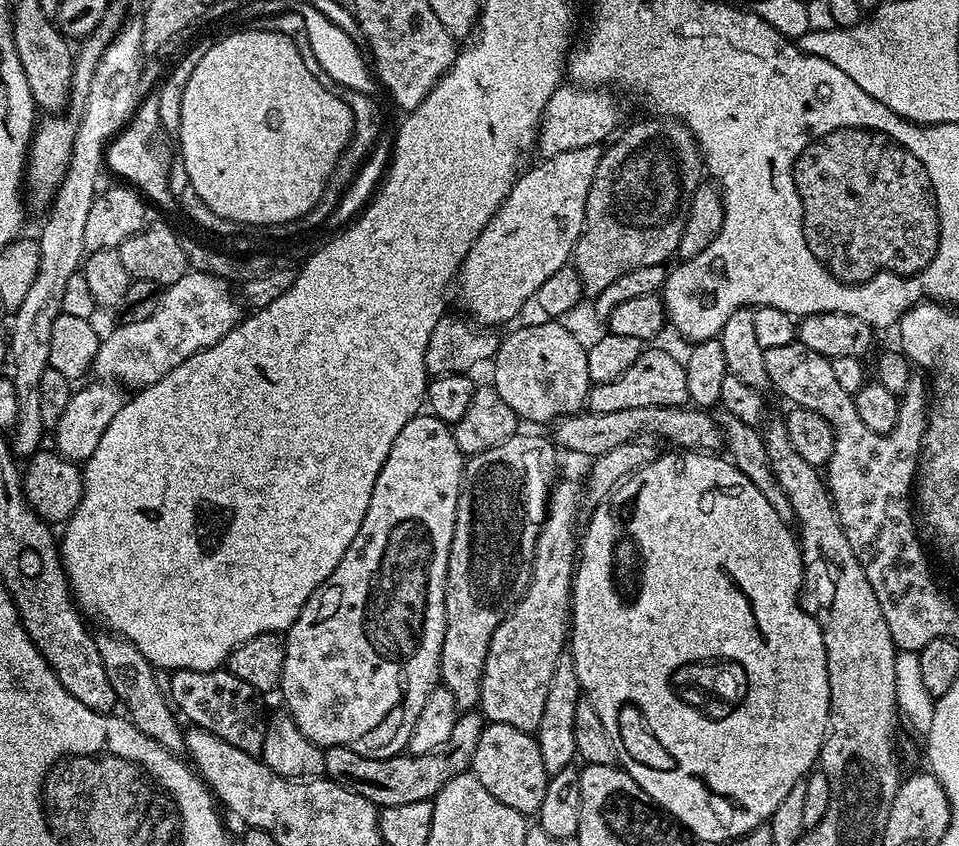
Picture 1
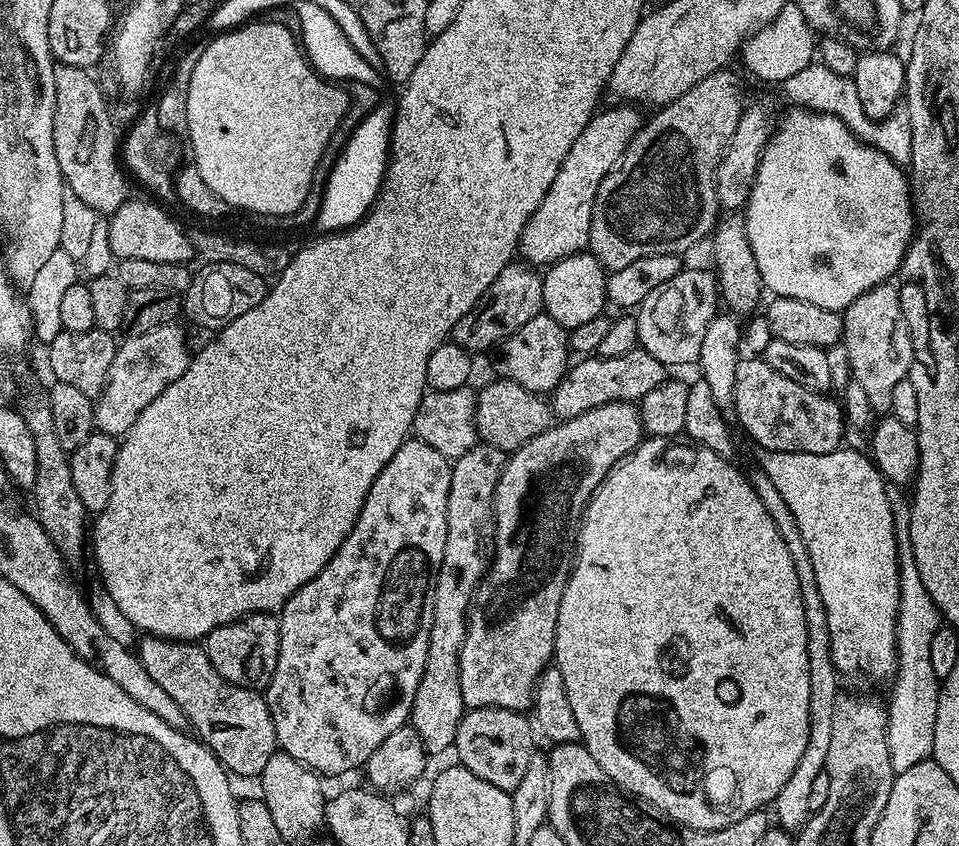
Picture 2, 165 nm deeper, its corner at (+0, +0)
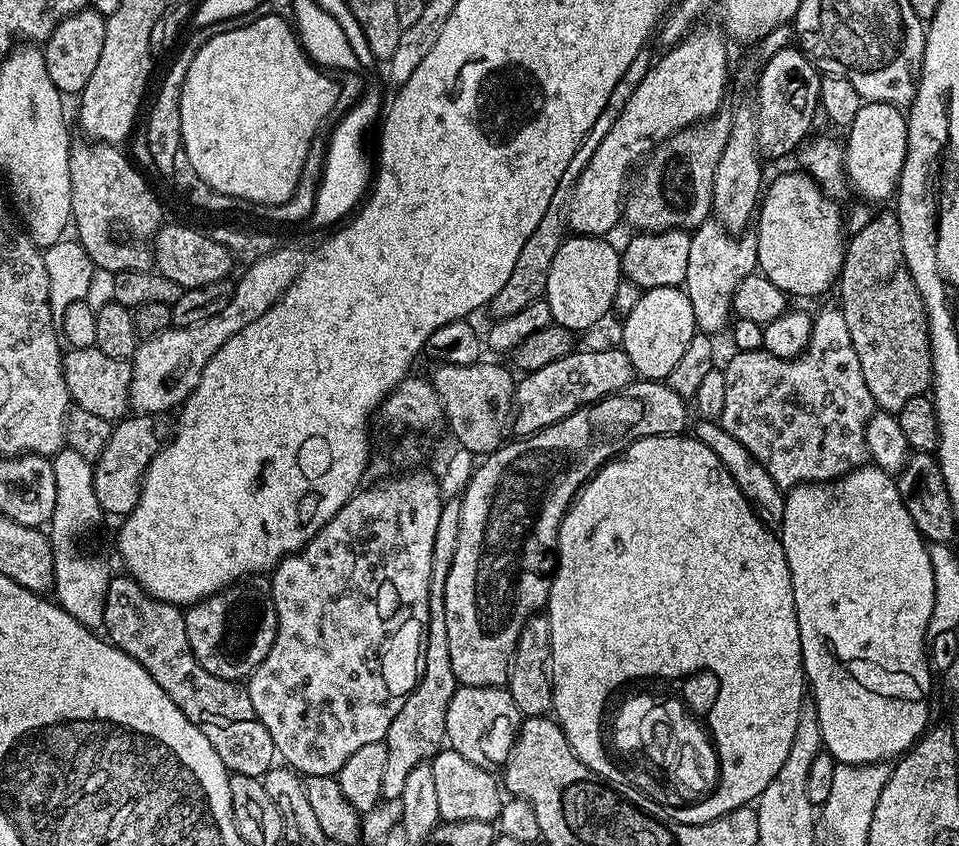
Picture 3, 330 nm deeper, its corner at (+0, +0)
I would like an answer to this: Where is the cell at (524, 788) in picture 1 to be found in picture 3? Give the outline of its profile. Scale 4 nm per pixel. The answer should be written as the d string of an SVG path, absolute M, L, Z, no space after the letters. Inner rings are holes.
M460 686L446 711L446 744L451 751L462 754L466 762L474 762L474 766L500 770L508 761L521 723L520 711L514 706L507 687Z

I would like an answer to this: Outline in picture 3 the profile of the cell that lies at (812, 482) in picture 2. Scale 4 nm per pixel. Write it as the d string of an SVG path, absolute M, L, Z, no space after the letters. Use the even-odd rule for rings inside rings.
M865 466L856 468L852 472L848 472L840 479L831 481L827 484L800 484L797 488L787 489L784 498L784 517L778 529L780 544L784 548L786 554L786 562L790 566L790 582L794 590L794 610L798 618L798 634L802 642L802 658L804 659L804 679L806 681L807 691L810 693L810 703L816 707L818 714L818 726L822 734L823 751L828 752L836 759L837 764L878 764L881 762L892 762L904 755L917 740L920 739L922 733L929 727L928 721L928 699L932 696L932 679L934 673L928 663L928 623L930 622L930 614L934 612L934 566L930 562L930 554L928 553L928 544L926 543L920 531L914 526L914 518L910 518L910 510L906 510L906 506L902 502L902 494L898 494L898 486L893 477L885 474L882 469L875 466Z

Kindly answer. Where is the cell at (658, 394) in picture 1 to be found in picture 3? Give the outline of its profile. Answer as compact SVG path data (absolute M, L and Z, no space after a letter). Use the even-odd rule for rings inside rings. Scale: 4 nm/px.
M623 347L604 348L601 352L574 350L566 358L558 358L558 362L550 362L550 366L521 375L515 381L511 431L516 431L515 435L520 438L533 436L554 422L562 422L562 418L574 414L574 410L595 404L614 392L621 392L633 380L632 363Z

